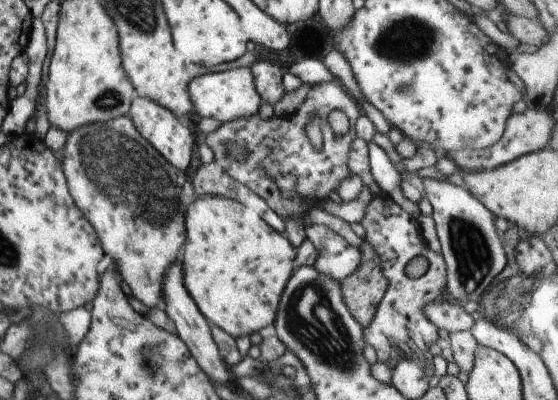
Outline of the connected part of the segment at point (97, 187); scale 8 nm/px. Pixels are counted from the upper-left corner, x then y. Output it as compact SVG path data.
M119 116L104 122L91 122L90 124L83 124L78 128L72 129L67 133L62 148L63 157L60 161L60 168L62 169L69 195L83 214L83 217L93 226L103 254L108 255L116 265L116 271L119 273L118 276L127 283L135 299L138 299L148 307L160 307L160 297L162 296L160 281L162 280L163 273L180 256L181 252L179 249L182 249L186 238L183 216L186 209L181 205L182 191L179 181L181 175L169 165L168 161L146 139L141 137L129 116Z

